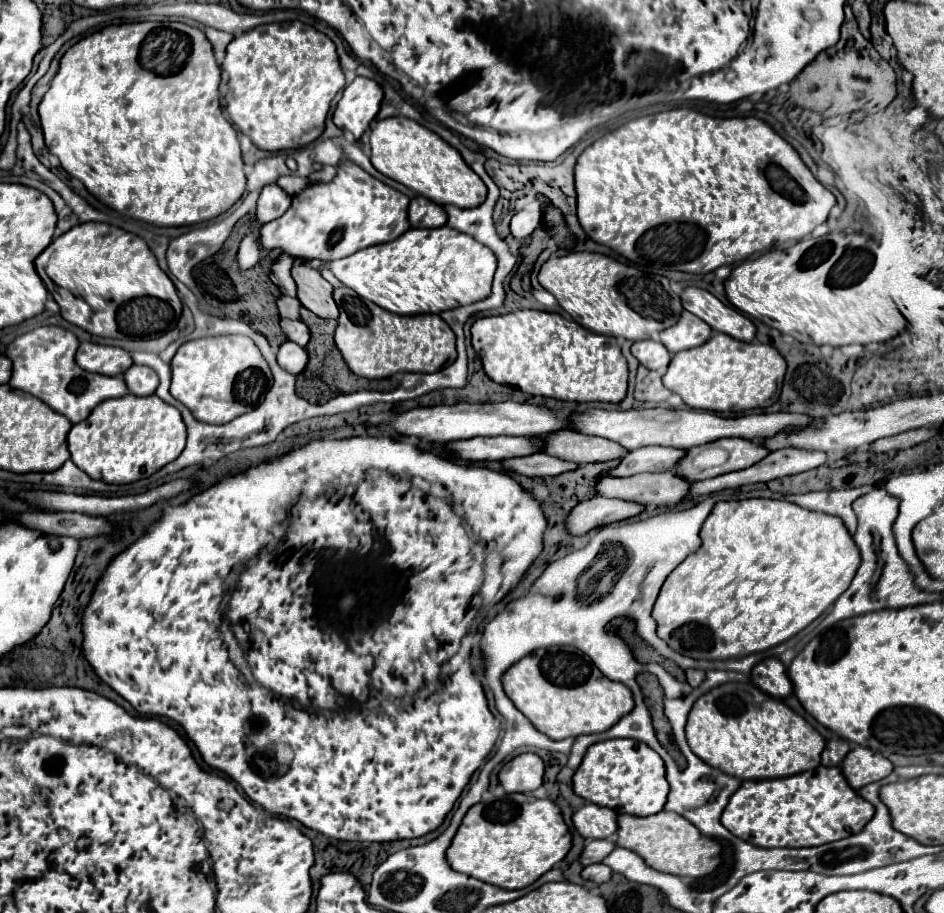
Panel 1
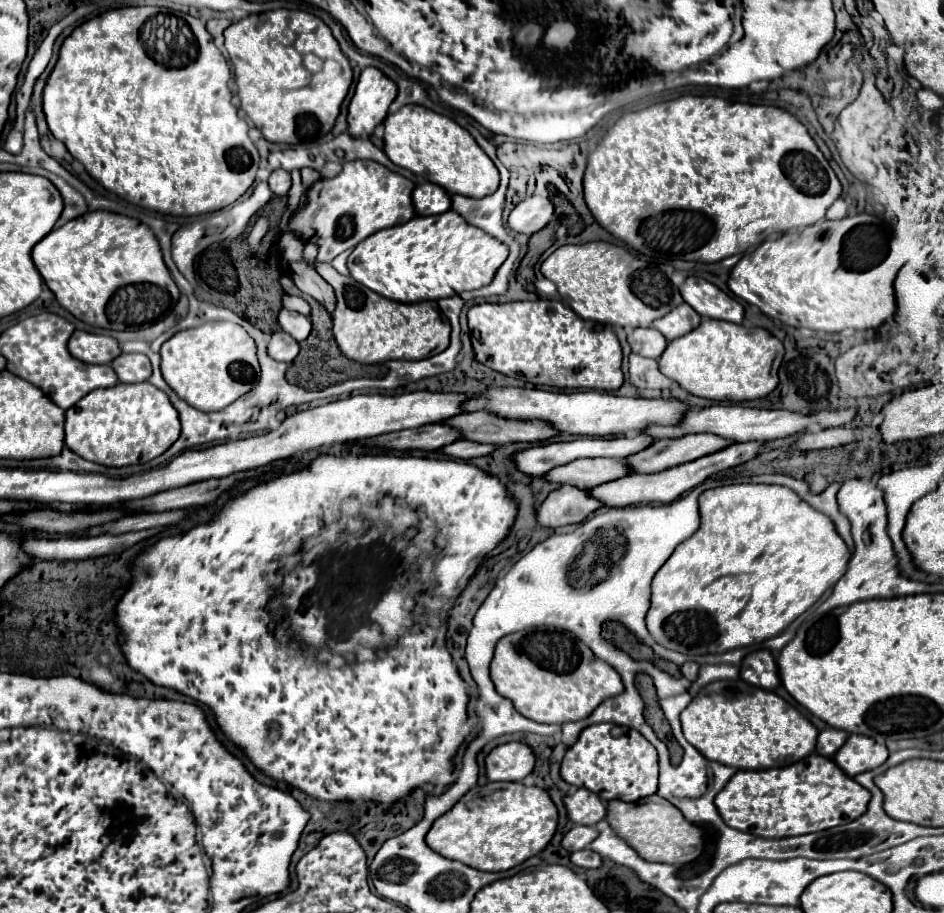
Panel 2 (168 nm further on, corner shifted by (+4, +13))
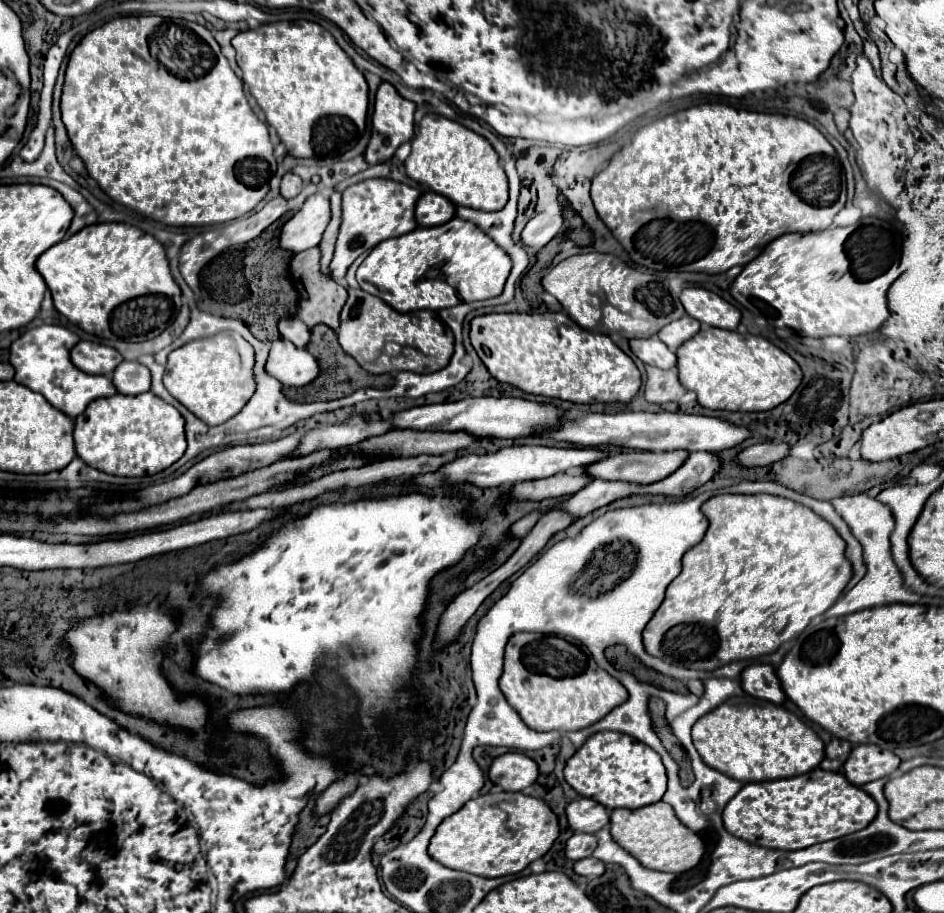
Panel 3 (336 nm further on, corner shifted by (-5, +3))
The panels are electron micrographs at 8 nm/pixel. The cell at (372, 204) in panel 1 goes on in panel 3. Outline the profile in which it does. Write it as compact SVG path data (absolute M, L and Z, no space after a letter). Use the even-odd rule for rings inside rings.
M367 179L355 183L343 191L343 217L341 229L335 243L335 253L329 263L329 273L335 281L343 281L349 265L365 251L371 251L385 239L405 235L417 227L415 223L415 203L421 191L397 183L393 179Z

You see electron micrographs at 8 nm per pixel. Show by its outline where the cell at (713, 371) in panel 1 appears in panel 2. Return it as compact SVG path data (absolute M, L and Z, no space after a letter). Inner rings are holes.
M702 319L702 323L690 331L688 335L682 335L668 343L666 351L658 359L660 371L676 381L682 389L696 397L712 399L712 401L748 401L748 399L760 399L766 397L770 391L778 385L778 369L784 357L784 345L766 329L762 327L744 327L744 325L732 325L724 321L714 319Z

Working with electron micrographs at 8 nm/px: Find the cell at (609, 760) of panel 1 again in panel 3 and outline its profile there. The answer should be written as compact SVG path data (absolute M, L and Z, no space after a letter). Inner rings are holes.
M599 731L589 737L567 761L563 773L565 781L579 795L595 799L607 809L639 809L651 805L653 801L661 801L667 791L667 777L661 757L645 743L617 731Z

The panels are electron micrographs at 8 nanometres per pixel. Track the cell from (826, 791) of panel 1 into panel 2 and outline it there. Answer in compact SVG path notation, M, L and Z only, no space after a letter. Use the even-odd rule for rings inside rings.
M812 753L806 757L806 763L798 761L780 769L764 769L764 771L736 771L728 781L728 785L716 795L714 803L726 825L730 825L732 829L752 833L756 837L794 837L854 821L866 811L868 801L870 793L862 785L858 785L852 777L844 775L844 771L840 771L834 759L830 757L824 759Z

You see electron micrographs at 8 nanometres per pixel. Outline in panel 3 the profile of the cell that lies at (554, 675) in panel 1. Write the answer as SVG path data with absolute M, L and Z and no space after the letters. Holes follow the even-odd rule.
M515 633L509 639L499 687L507 703L535 731L579 731L627 701L627 689L595 663L583 643L541 633Z

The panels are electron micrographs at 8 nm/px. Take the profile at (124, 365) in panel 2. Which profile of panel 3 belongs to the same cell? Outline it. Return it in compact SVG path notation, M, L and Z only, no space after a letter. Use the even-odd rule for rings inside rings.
M123 361L113 371L113 385L123 395L139 395L149 391L151 373L145 365L137 361Z

